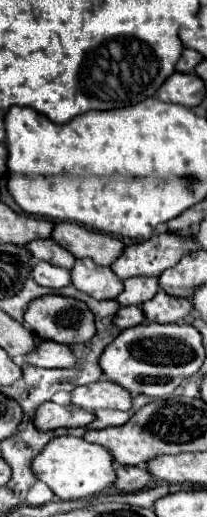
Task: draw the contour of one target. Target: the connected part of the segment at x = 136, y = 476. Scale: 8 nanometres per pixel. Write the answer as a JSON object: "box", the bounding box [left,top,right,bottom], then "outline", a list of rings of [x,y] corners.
{"box":[115,465,151,493],"outline":[[[119,465],[115,469],[117,481],[115,487],[123,493],[131,493],[137,489],[143,489],[151,483],[151,475],[143,469],[143,467],[127,467],[127,465]]]}

